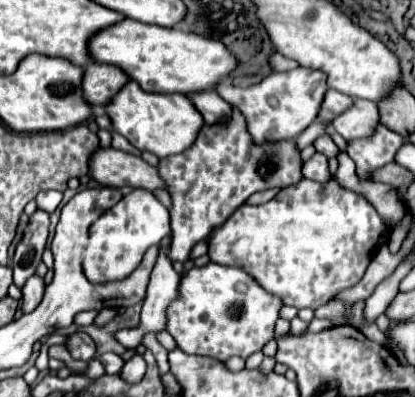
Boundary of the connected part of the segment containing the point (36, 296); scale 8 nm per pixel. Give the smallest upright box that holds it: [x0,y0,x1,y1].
[22,275,44,313]

